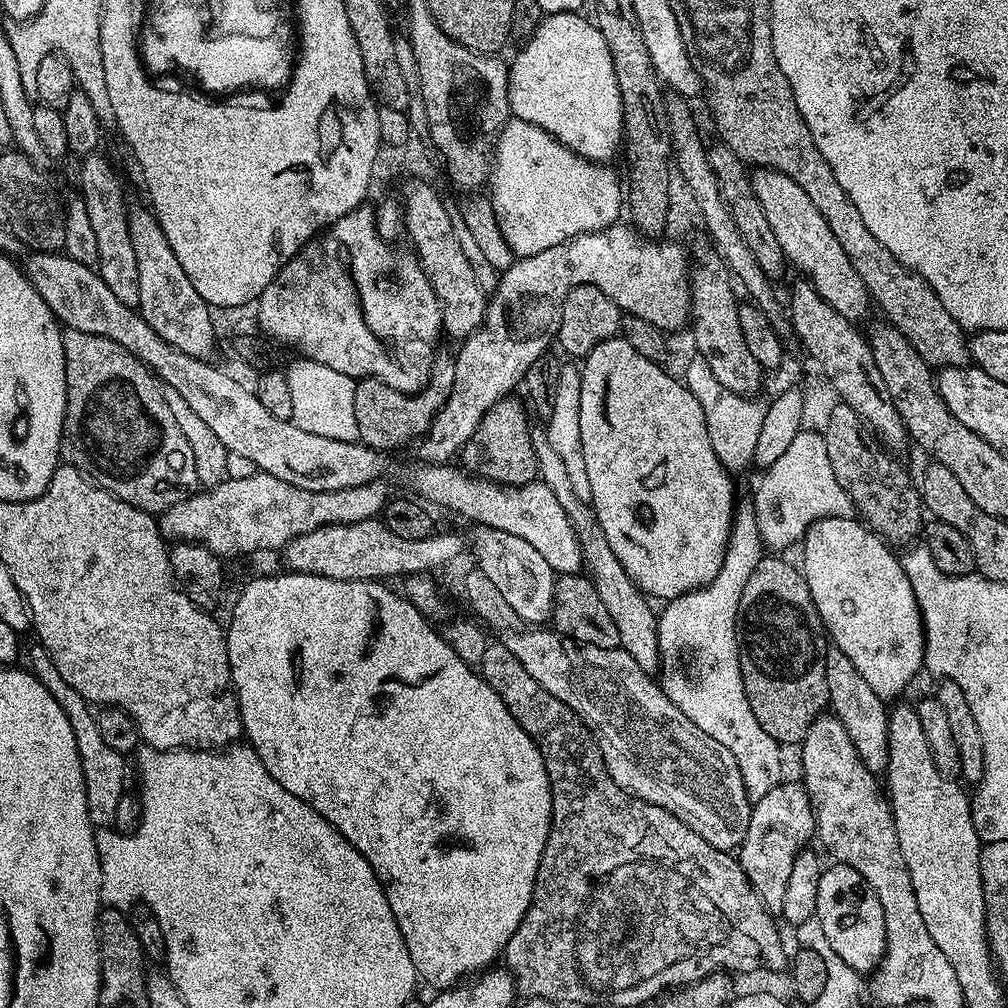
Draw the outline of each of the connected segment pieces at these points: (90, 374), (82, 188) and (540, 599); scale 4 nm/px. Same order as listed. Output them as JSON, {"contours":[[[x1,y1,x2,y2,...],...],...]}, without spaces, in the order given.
{"contours":[[[67,327,63,333,66,362,66,414,64,433,60,439,63,463,73,464,101,488,130,506,149,514,164,513,198,485,194,453,166,402,165,389,143,361,109,337]],[[101,154,85,156,81,159,82,180,78,187,79,195,86,206,90,218,90,230,98,241,98,262,96,268,106,287,123,305,139,309,138,302,138,261,134,258,134,245,130,242,128,225,129,201,124,201,124,188,116,168]],[[485,524,475,525,471,529,472,544,470,540,470,552,476,555,475,563,482,570,482,574,486,574,486,578,490,578,490,582,494,582,494,586,506,598,510,610,514,610,517,621,523,622,528,626,544,626,552,619,552,603,554,602,554,594,556,593,557,573,553,572,550,562,546,562,546,558,542,558,542,554,538,554,538,550,534,550,534,546,530,546,530,542,525,542,523,538,518,538,518,534,506,534,506,530,496,530]]]}

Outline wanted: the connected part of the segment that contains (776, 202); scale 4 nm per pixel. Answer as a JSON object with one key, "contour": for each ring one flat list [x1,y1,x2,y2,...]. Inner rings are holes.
{"contour":[[756,168,750,176,752,188,756,191,758,202,762,202,762,210,766,214,766,222,770,222,770,230,774,230,774,238,778,238,778,246,782,246,784,258,793,269,801,268,809,284,823,300,830,302,842,318,853,322,860,319,870,309,870,297,862,278,858,278,858,270,850,266,850,258,846,258,846,250,838,246,838,238,822,218,822,210,810,202,806,190,794,182,794,178,786,178,786,174,776,172,772,168]]}

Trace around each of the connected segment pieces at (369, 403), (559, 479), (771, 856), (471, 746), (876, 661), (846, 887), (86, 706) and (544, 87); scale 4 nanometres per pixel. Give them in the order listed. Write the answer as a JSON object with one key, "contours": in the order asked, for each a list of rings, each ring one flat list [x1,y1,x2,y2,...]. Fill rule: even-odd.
{"contours":[[[437,359,432,365,428,385,411,394,394,390,381,380,361,379,354,390,354,418,358,422,359,443,367,444,369,448,389,450,399,444,408,444,411,440,419,441,432,427,432,419,442,410,454,386,455,365,455,359]],[[540,442,536,444,536,462,539,479,546,486,550,486,550,490,554,490,554,498,562,502,562,510,566,510,574,526,583,563,589,568,587,571,590,573,592,584,598,590,598,598,602,598,614,627,618,630,620,647,626,654,630,654,630,658,634,658,634,662,638,662,638,666,642,666,644,672,655,673,660,666,660,647,656,633,658,616,655,611,652,613,653,605,649,597,636,587,636,583,626,574,622,562,614,558,614,550,610,550,610,542,606,542,606,534,602,534,602,526,595,512,585,501,578,498,578,494,574,494,574,486,570,486,570,478,566,475,566,466,563,465,562,458,558,458,558,454,554,454,554,450,546,442]],[[781,782,771,788,762,799,753,803,748,829,738,849,738,859,753,890,763,899,765,907,771,913,779,914,782,910,782,897,786,895,786,886,790,882,790,870,794,870,794,858,807,845,804,843,810,838,813,839,815,830,816,814,812,810,812,800,803,783]],[[284,570,281,576,260,576,257,580,250,581,241,590,240,597,237,598,236,605,232,608,232,621,226,624,228,657,232,667,232,684,236,687,236,697,240,703,242,732,247,743,256,751,258,758,262,758,266,770,283,788,290,790,290,794,305,800,314,810,318,810,318,814,322,814,324,818,329,820,364,855,366,862,370,862,370,866,376,871,380,883,386,886,390,908,398,922,398,928,402,930,406,946,410,950,410,958,416,967,417,977,423,983,425,980,426,983,433,984,433,989,447,990,465,978,475,977,477,974,491,969,501,959,503,950,510,942,514,930,518,930,518,926,532,901,532,891,542,858,542,850,546,846,546,838,552,825,552,791,550,790,544,759,538,750,538,746,530,738,530,734,526,734,526,730,522,730,522,726,518,726,514,714,510,714,510,710,506,710,502,698,498,698,498,694,494,694,492,687,487,684,473,665,462,662,462,658,458,658,458,654,454,654,454,650,445,642,443,635,432,629,433,621,429,617,419,612,399,591,396,591,397,593,391,592,387,588,388,586,387,583,378,580,335,580,334,578,302,574,291,570]],[[837,514,825,520,818,521,804,535,802,541,802,549,804,548,802,571,806,582,810,586,810,594,814,598,814,606,820,614,820,620,824,623,824,631,830,637,831,643,838,650,842,650,842,654,846,654,846,658,850,658,850,662,854,662,858,674,862,674,862,678,866,678,866,683,870,685,870,690,874,690,874,694,878,694,880,699,885,702,891,702,895,696,900,696,907,690,908,683,919,672,922,672,924,668,924,620,920,617,920,607,914,598,914,590,910,586,910,580,906,578,906,574,904,573,903,563,898,559,898,556,892,553,895,551,885,541,881,540,871,528,861,523,859,519,843,520,842,516]],[[829,863,820,873,818,882,818,906,814,919,830,942,830,950,858,974,871,974,880,967,886,950,886,922,882,914,882,902,872,892,862,874,845,864]],[[37,649,32,656,32,672,43,685,55,696,55,700,63,708,63,712,70,719,71,729,74,730,75,742,78,745,78,754,82,762,83,780,87,794,87,812,93,827,108,827,115,823,118,810,118,801,126,791,126,766,123,753,108,746,102,738,99,721,91,714,91,705,60,675,44,649]],[[554,12,545,15,533,27,520,53,510,60,508,69,508,97,515,119,538,126,553,138,576,152,585,160,608,162,622,148,624,115,622,98,618,94,618,80,614,78,614,62,610,62,610,46,596,29,595,23,580,12]]]}

